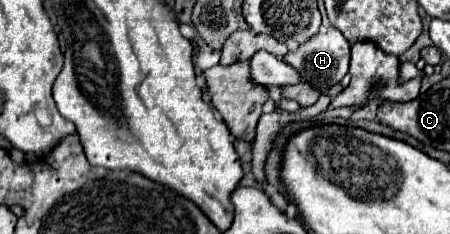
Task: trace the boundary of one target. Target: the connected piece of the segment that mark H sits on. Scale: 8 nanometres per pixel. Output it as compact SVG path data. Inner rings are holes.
M337 28L315 34L309 42L289 52L283 60L297 68L305 82L325 92L329 86L339 84L349 68L349 42Z

